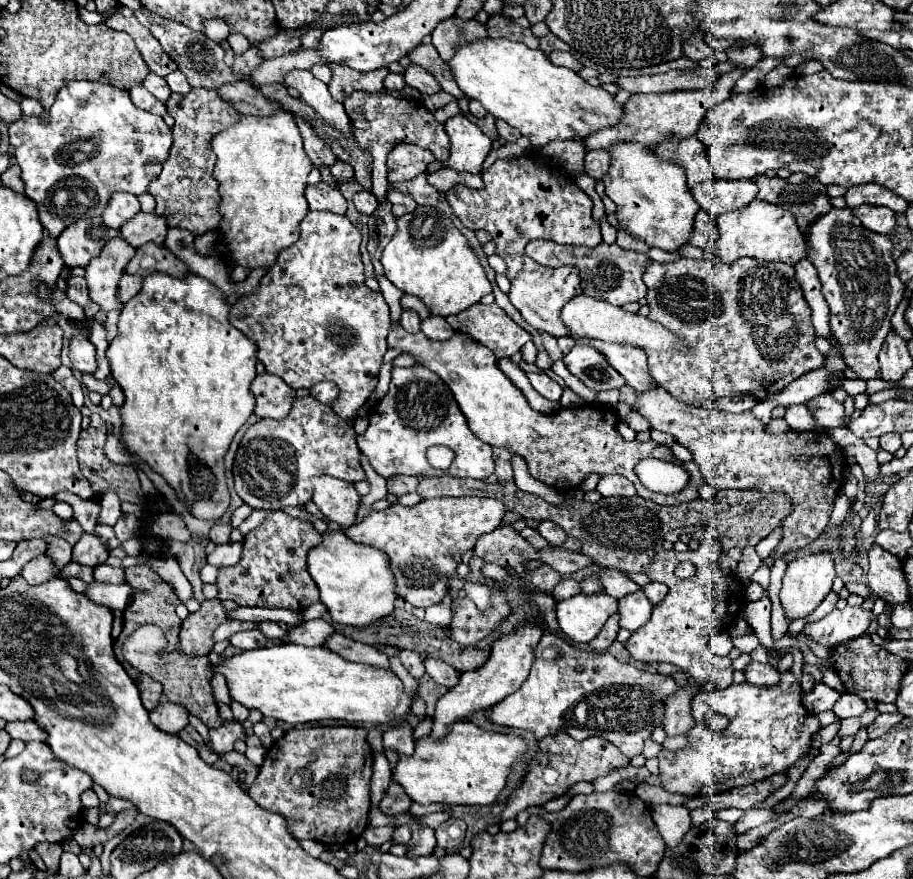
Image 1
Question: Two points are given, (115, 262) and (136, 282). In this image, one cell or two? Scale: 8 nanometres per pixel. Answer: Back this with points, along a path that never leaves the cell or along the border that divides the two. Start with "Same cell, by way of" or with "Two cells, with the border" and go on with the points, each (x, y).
Two cells, with the border (124, 304), (120, 301), (120, 298), (118, 297), (118, 291), (120, 279), (122, 278), (122, 275), (125, 272)

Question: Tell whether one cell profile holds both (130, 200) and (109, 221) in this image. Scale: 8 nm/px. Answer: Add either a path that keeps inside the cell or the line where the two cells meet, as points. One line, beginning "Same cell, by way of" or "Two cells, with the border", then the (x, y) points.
Same cell, by way of (126, 196), (111, 218)

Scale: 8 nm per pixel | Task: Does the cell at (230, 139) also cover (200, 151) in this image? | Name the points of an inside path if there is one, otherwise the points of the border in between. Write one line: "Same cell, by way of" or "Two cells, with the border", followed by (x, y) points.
Two cells, with the border (220, 202), (218, 182), (213, 176), (217, 157), (212, 149), (211, 142), (218, 133), (234, 126), (239, 117)

